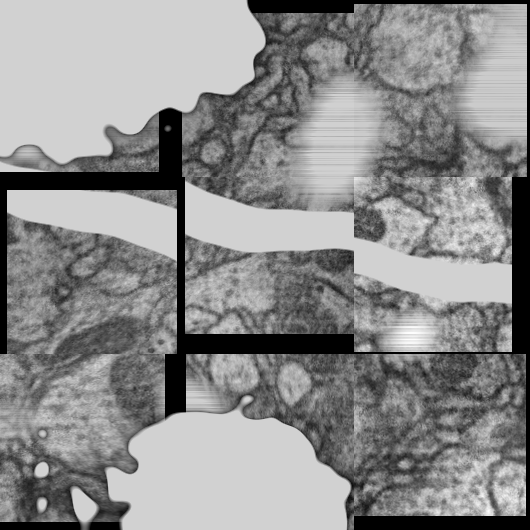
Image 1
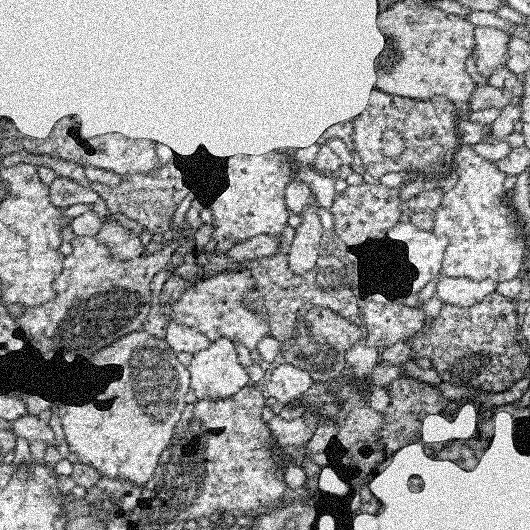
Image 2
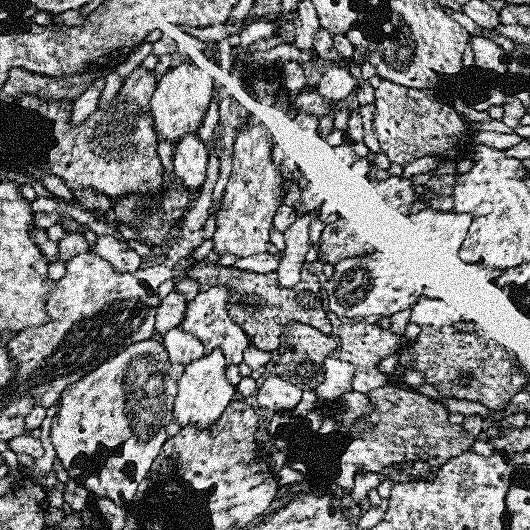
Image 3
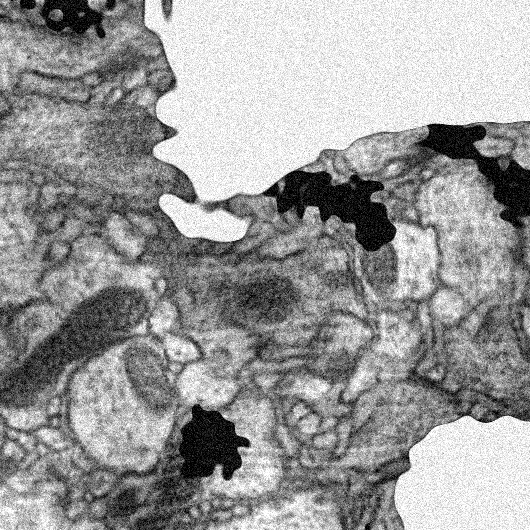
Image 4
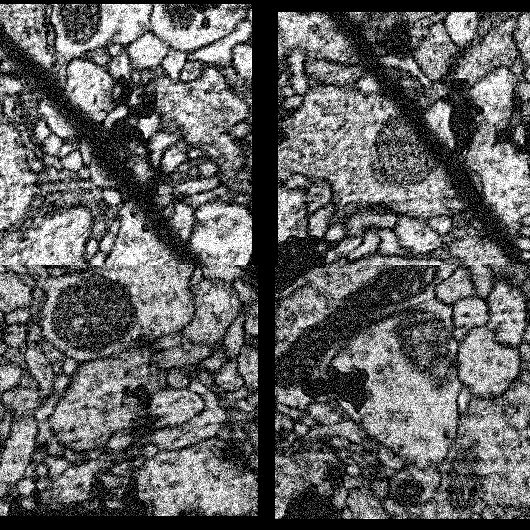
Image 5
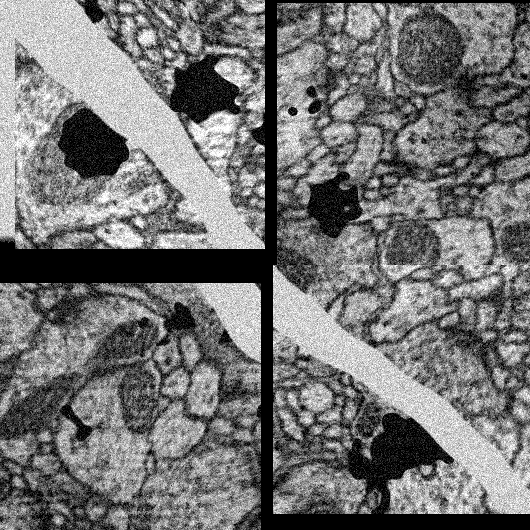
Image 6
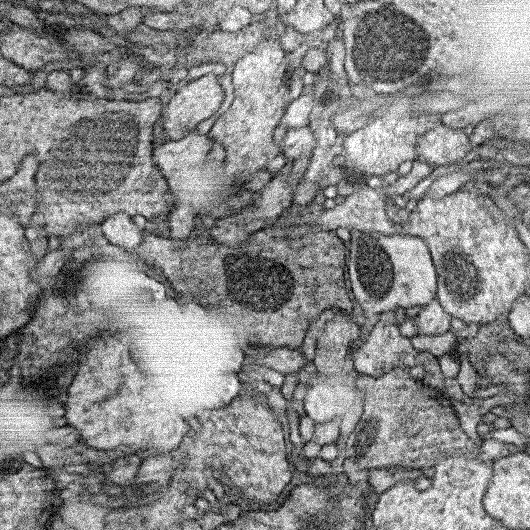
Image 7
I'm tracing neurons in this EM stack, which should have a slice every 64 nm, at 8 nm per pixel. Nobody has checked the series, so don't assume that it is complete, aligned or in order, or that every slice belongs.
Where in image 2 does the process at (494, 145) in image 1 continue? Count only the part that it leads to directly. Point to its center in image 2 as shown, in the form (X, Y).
(493, 150)

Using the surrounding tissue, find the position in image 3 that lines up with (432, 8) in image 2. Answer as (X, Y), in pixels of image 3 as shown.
(431, 8)

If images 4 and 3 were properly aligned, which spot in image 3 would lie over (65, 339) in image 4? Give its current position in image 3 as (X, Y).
(57, 359)

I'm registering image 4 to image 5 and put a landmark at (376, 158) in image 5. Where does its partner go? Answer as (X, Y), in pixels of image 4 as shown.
(81, 156)

